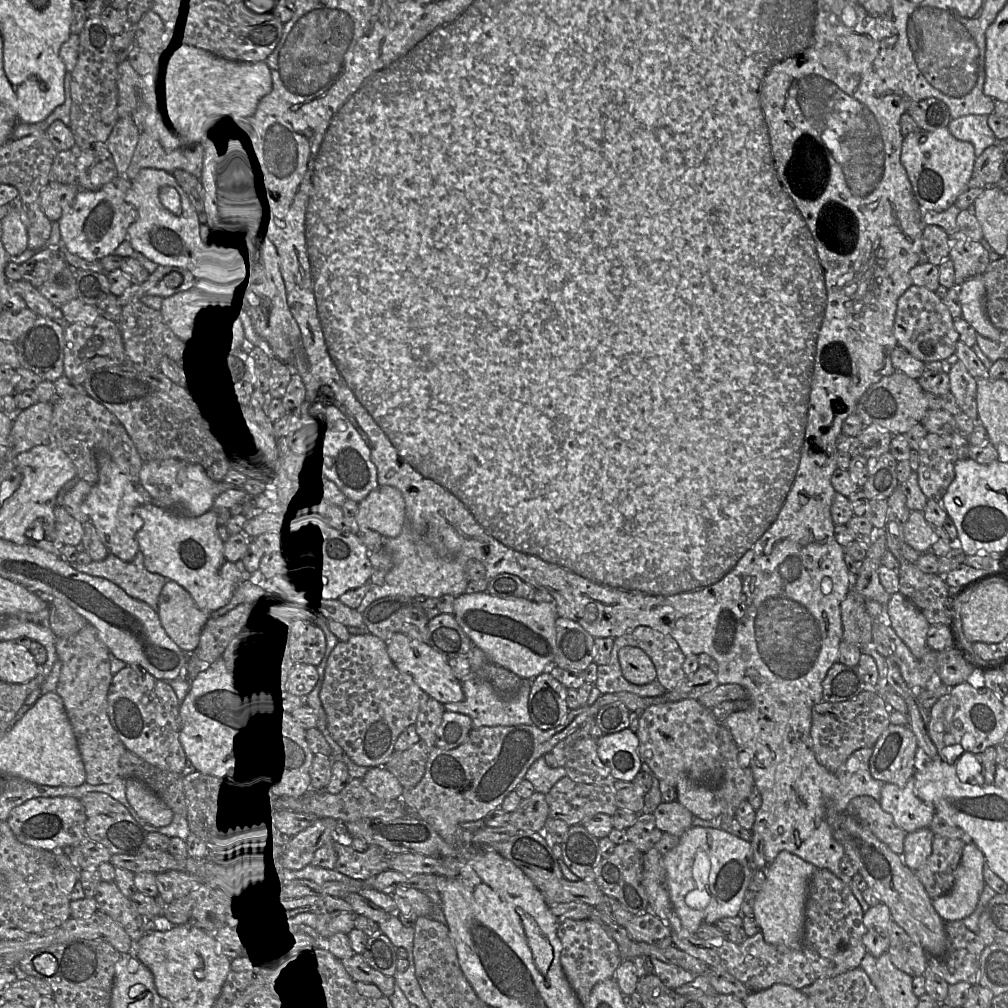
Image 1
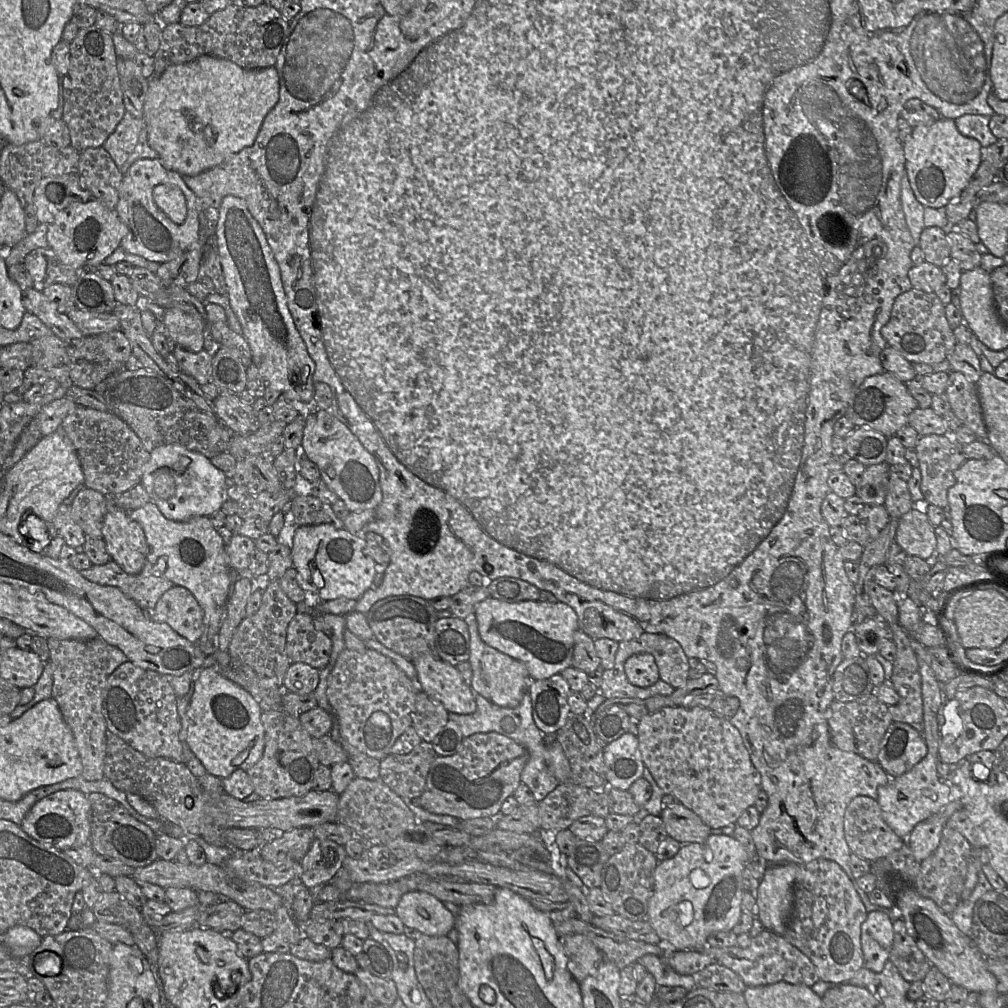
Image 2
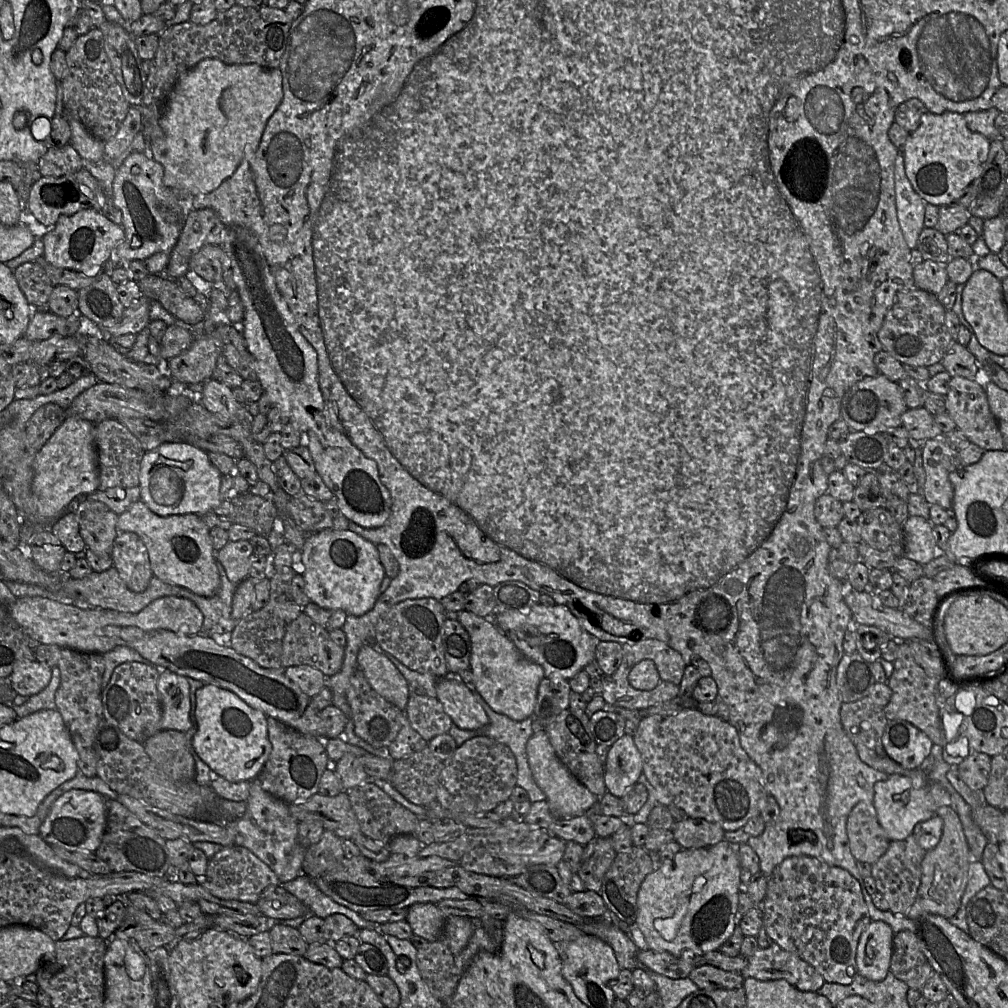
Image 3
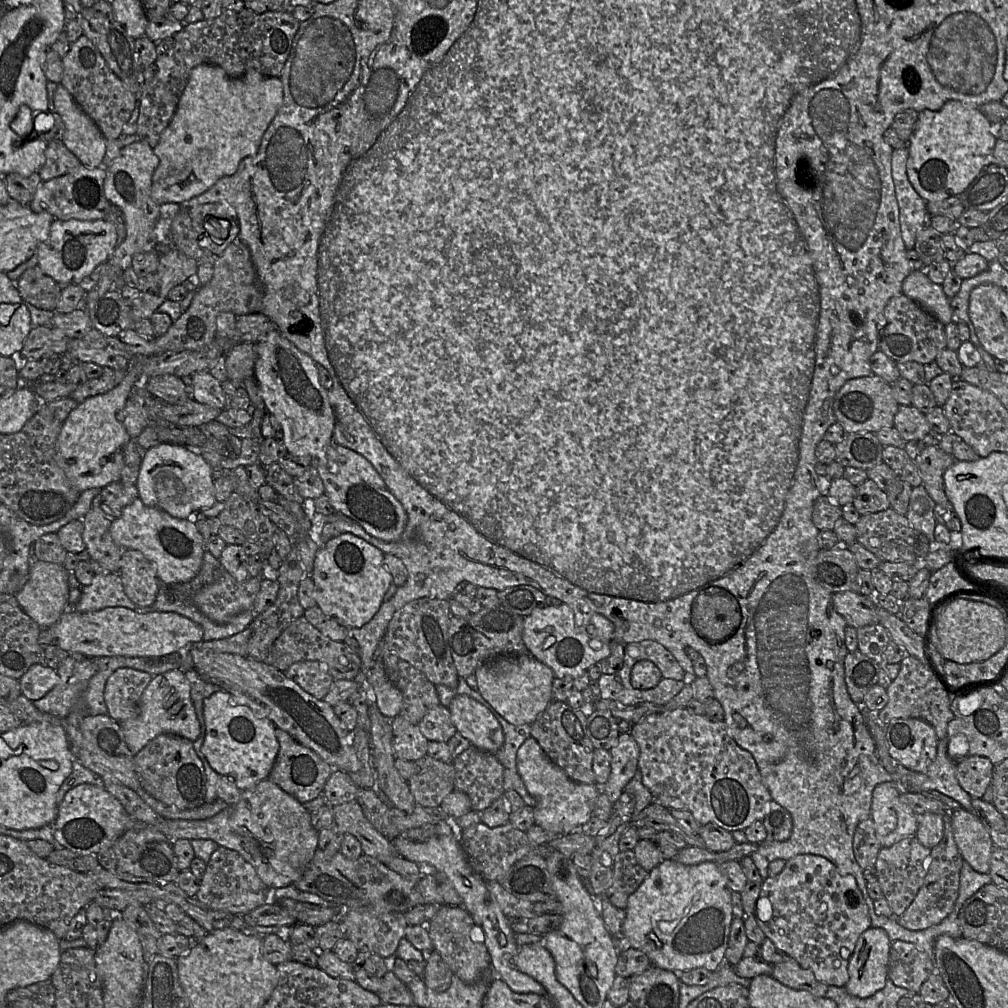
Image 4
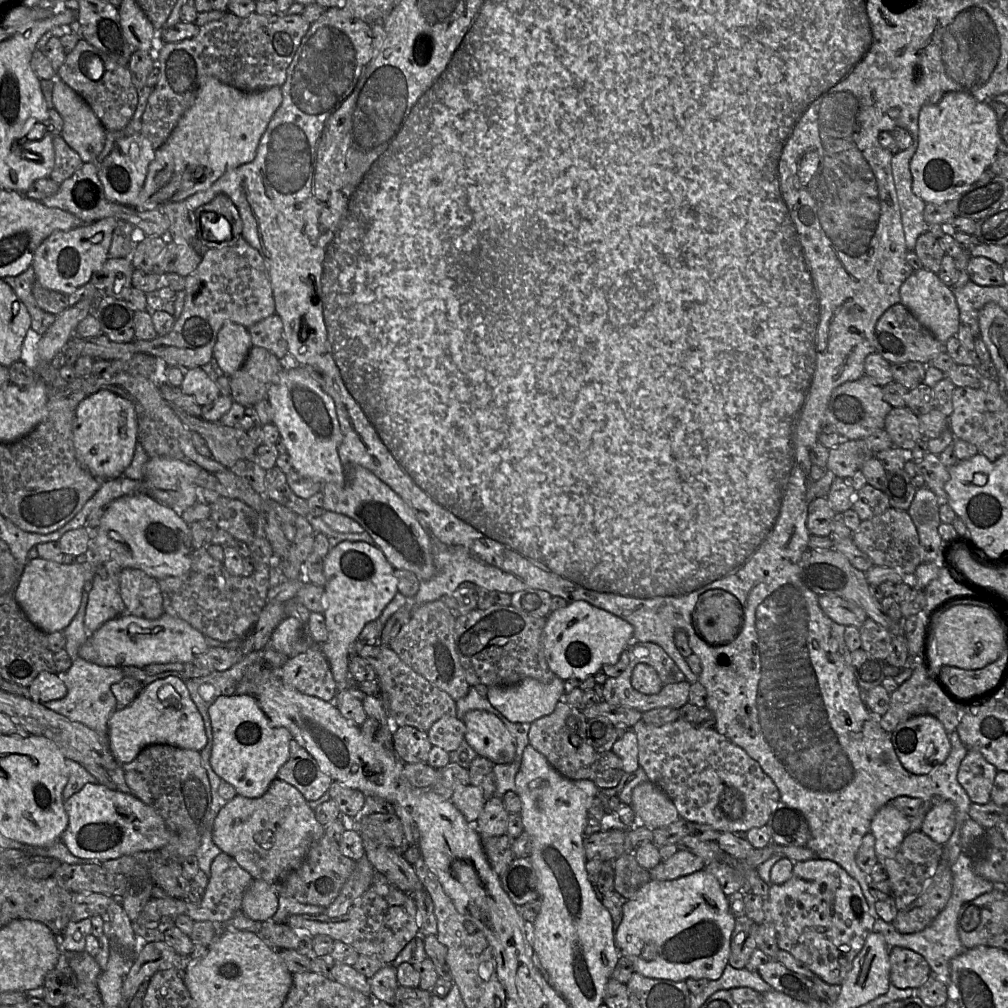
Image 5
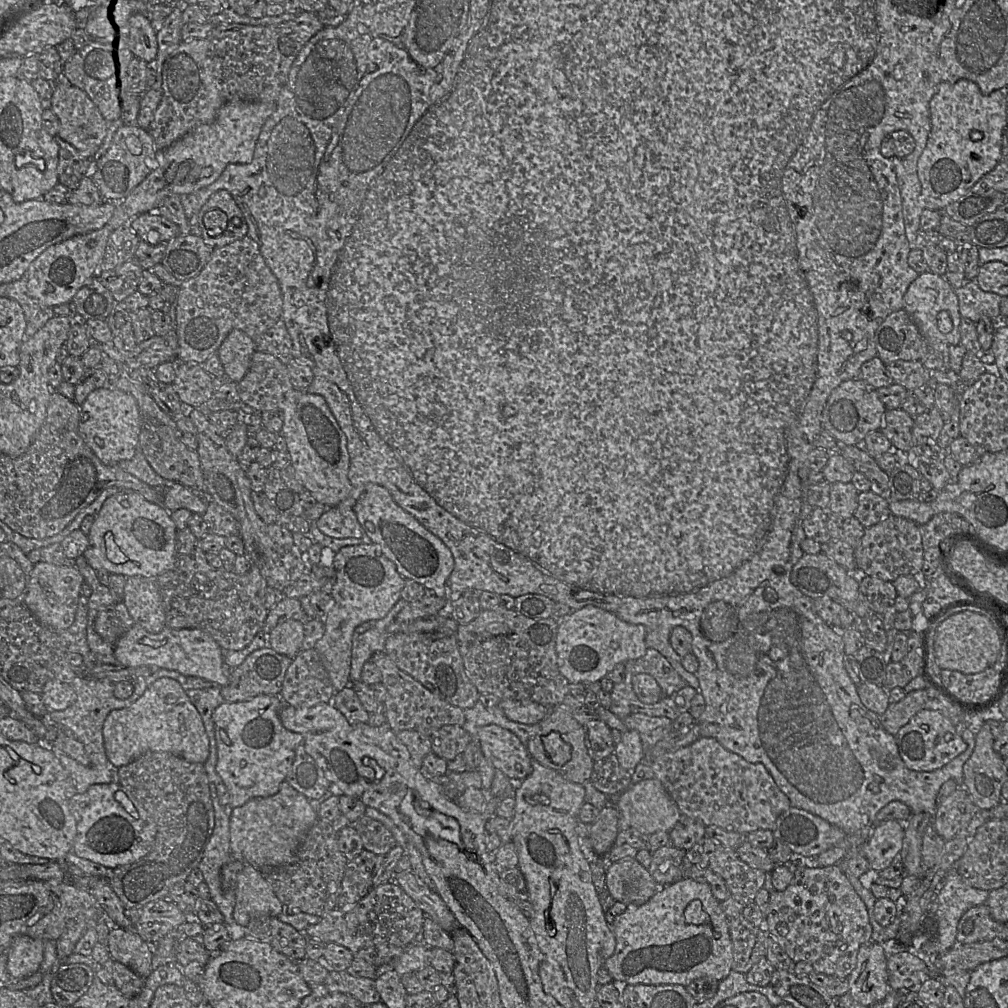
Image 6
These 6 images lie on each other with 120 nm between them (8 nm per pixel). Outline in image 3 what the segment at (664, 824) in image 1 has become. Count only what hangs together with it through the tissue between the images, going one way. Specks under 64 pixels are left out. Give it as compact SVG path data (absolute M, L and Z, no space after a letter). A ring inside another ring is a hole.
M687 817L682 821L675 821L672 833L674 841L683 849L705 848L723 841L725 830L704 819Z

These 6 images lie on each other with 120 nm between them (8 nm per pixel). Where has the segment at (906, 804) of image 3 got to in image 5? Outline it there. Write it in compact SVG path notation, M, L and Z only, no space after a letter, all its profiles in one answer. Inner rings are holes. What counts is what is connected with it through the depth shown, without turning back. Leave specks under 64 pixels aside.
M891 803L881 807L872 819L870 832L875 838L878 863L896 853L910 832L910 818Z

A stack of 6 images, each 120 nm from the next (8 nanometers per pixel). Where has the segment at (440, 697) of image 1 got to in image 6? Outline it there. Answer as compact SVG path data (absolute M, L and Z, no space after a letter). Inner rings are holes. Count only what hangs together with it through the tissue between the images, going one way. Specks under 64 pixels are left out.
M486 724L477 733L478 753L512 779L522 779L531 770L531 755L521 739L499 724Z

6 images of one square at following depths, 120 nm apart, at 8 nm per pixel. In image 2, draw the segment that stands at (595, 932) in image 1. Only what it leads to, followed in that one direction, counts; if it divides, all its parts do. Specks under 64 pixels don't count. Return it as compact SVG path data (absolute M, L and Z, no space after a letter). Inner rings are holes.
M584 935L559 936L559 942L567 957L567 969L578 983L595 974L605 959L603 953Z

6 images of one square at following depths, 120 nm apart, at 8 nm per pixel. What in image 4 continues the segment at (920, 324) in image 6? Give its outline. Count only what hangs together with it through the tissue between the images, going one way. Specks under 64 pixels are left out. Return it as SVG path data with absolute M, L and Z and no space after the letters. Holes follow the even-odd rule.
M924 270L912 271L902 284L902 294L931 313L944 326L954 320L950 299L941 285L933 283Z

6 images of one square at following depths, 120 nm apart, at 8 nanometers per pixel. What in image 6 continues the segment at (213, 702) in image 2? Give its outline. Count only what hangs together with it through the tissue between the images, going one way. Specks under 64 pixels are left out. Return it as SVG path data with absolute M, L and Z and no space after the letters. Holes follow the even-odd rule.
M262 695L243 701L224 701L215 709L217 770L232 794L232 807L274 796L288 780L300 736L285 729L280 711L286 701L280 695Z

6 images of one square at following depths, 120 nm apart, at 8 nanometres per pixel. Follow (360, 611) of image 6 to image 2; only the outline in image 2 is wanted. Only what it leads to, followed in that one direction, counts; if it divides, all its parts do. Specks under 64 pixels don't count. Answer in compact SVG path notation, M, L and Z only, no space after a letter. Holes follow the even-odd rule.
M290 504L281 512L284 516L284 526L277 537L278 543L291 548L293 567L298 572L298 583L309 596L310 602L337 598L358 600L372 587L377 572L377 563L369 553L363 534L352 534L345 528L336 529L330 524L297 526Z

